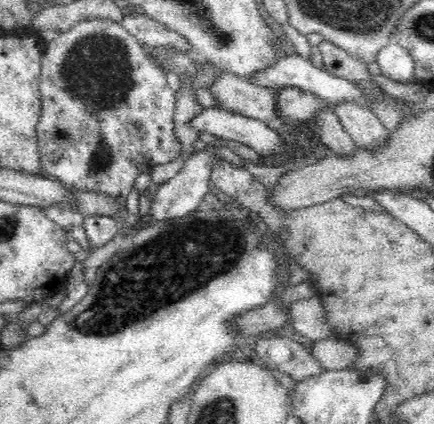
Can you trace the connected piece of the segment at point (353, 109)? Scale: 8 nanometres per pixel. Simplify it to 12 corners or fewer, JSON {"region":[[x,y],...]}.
{"region":[[354,100],[333,111],[358,148],[387,144],[391,131]]}

